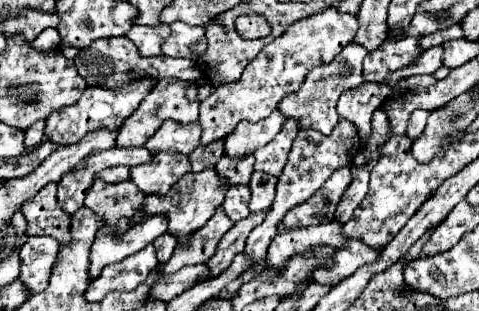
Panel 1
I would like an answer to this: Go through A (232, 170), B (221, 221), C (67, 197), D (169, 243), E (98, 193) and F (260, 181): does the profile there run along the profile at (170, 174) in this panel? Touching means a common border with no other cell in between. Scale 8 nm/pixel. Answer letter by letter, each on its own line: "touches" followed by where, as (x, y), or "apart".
A: apart
B: apart
C: touches (143, 163)
D: apart
E: touches (137, 187)
F: apart

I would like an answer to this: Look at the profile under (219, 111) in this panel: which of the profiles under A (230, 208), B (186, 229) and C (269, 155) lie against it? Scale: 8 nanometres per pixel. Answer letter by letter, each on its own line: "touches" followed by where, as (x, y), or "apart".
A: apart
B: apart
C: apart

